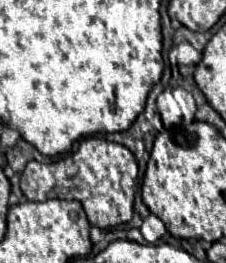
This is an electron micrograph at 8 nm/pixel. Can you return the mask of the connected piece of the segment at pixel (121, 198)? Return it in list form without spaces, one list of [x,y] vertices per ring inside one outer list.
[[[85,138],[75,154],[51,164],[31,160],[21,174],[21,190],[27,200],[41,202],[47,198],[73,198],[83,204],[91,222],[101,230],[125,224],[133,218],[133,196],[137,180],[137,160],[121,144],[101,138]]]

